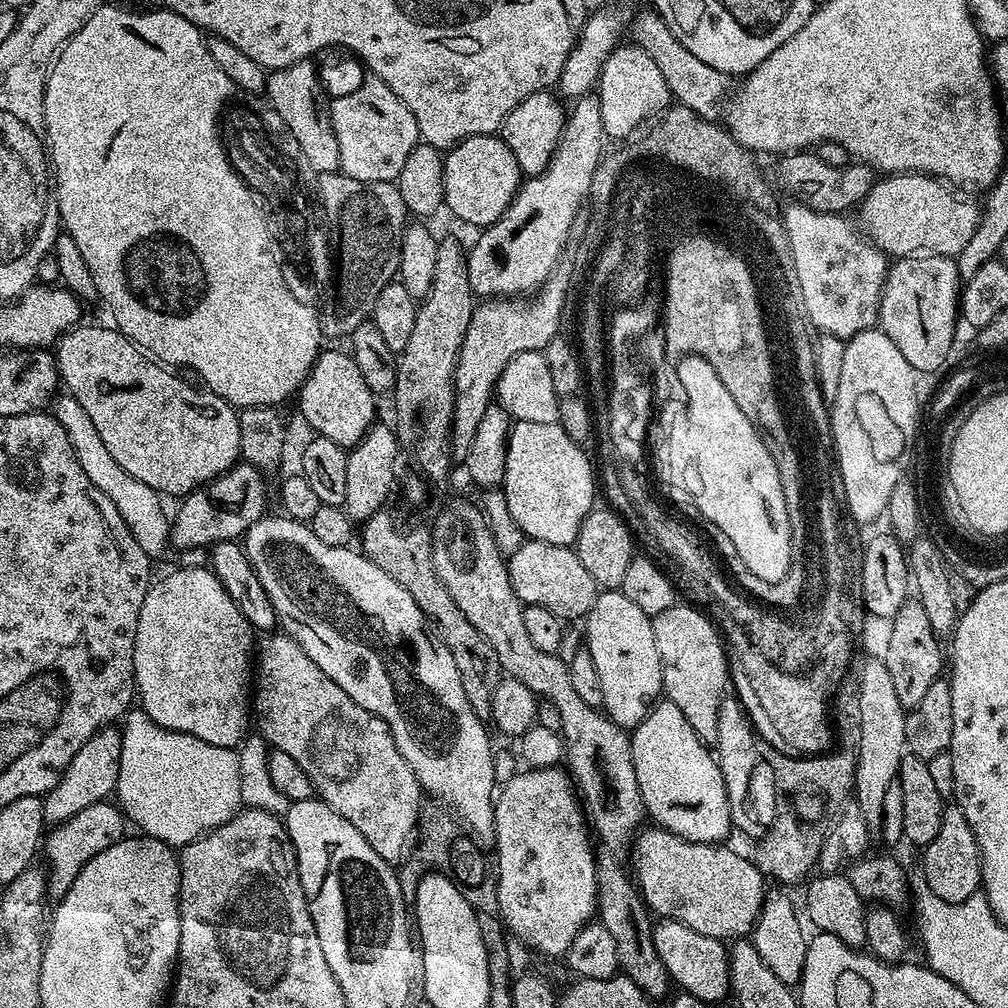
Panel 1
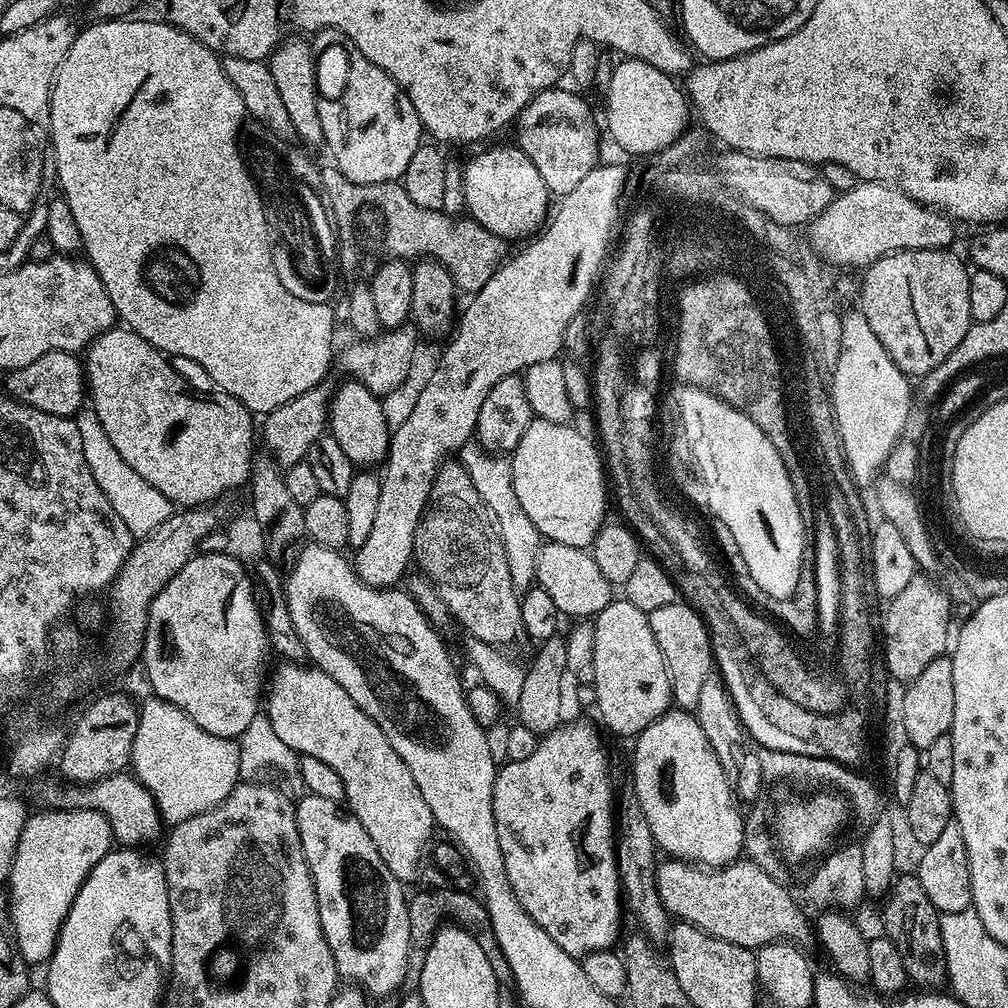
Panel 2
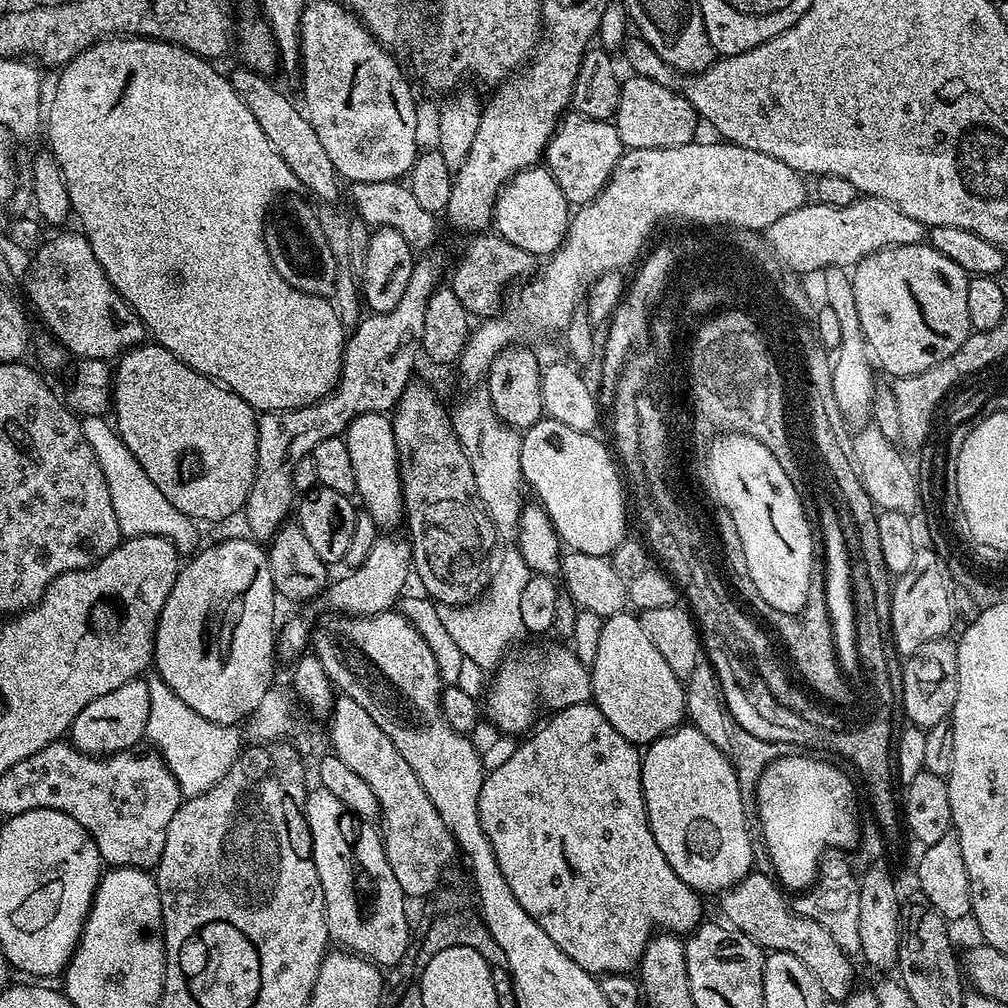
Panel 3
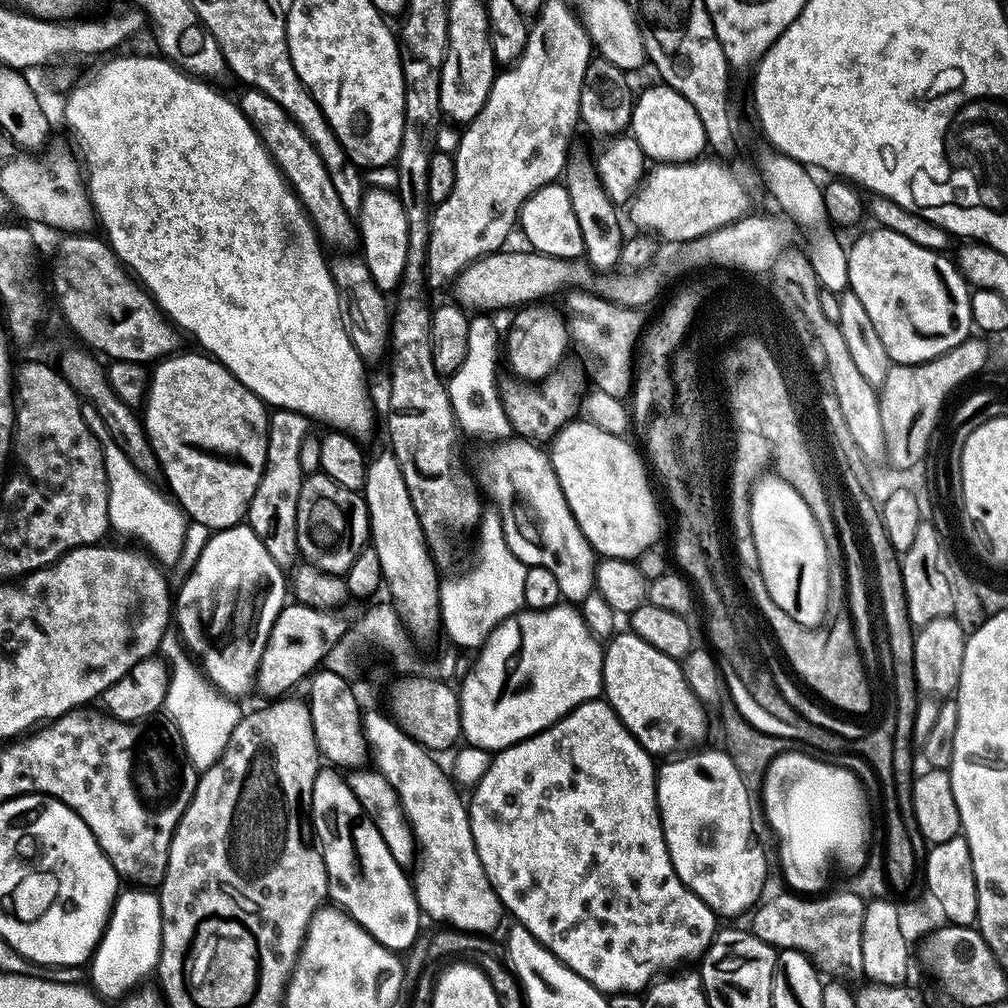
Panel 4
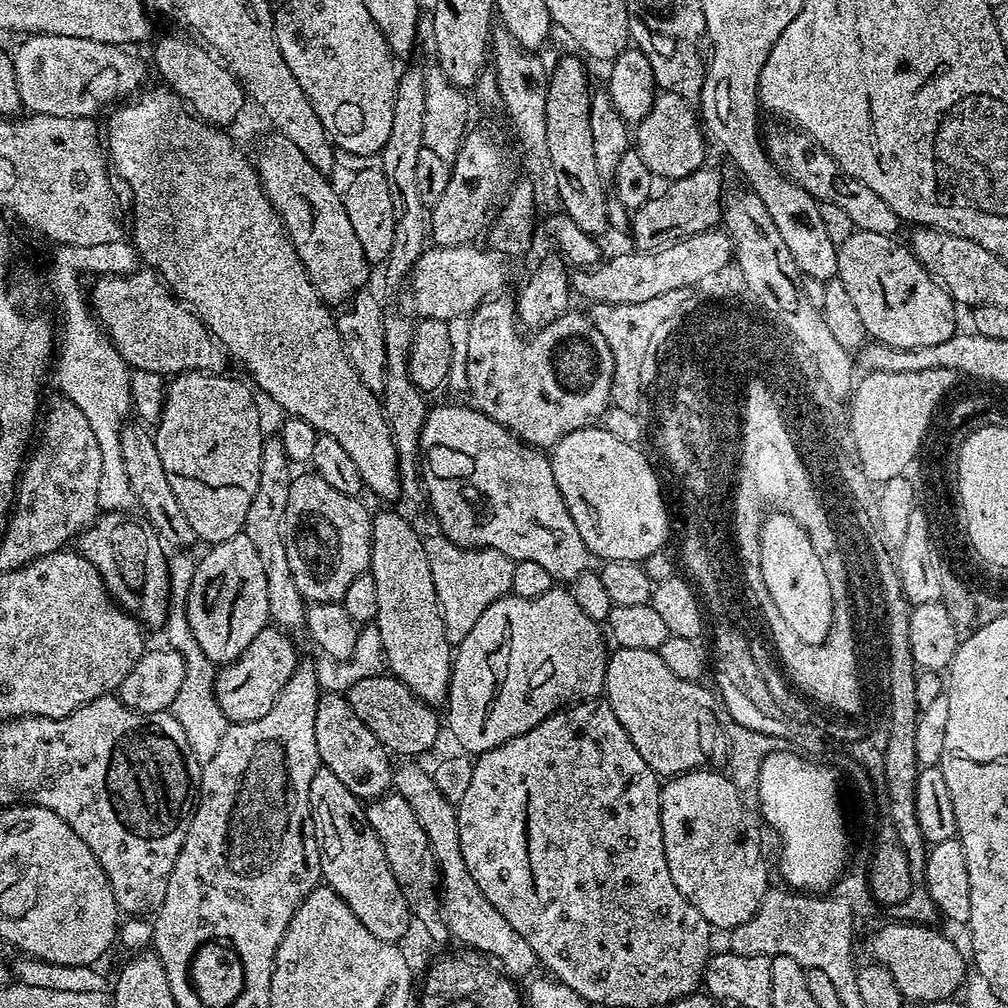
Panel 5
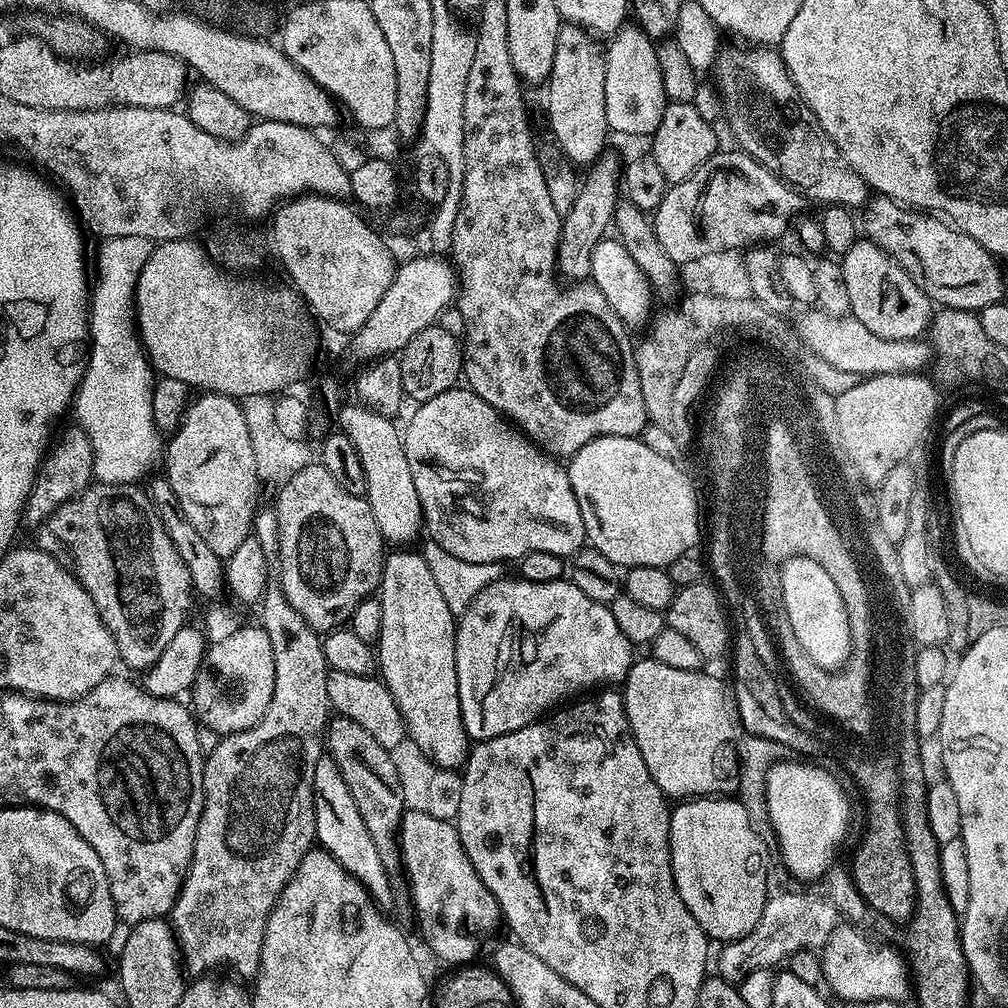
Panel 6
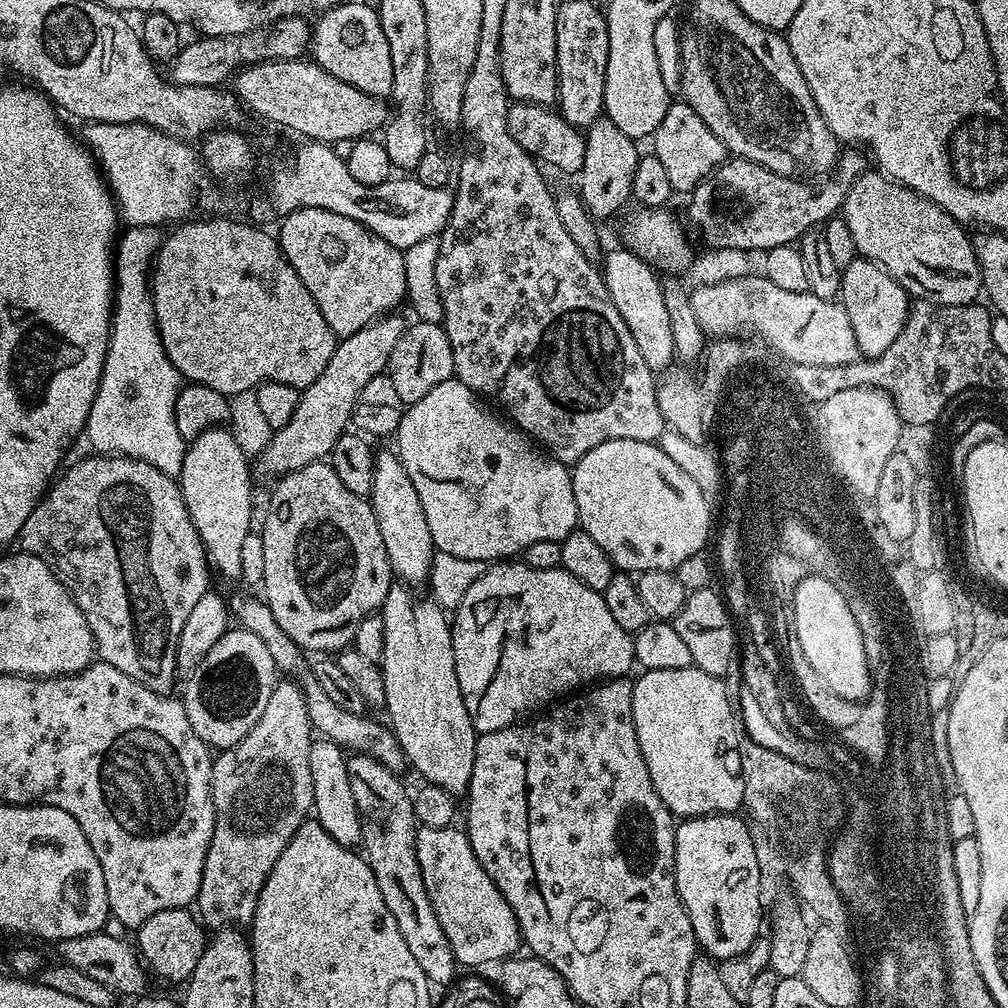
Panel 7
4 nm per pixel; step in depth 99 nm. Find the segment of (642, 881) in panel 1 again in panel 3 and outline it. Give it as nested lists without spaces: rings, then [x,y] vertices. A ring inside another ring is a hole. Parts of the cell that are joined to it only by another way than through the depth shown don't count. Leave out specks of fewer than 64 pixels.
[[[753,870],[719,897],[720,908],[725,916],[723,919],[768,952],[794,954],[794,958],[803,962],[806,970],[810,970],[810,974],[818,978],[818,986],[822,986],[825,997],[829,1001],[842,1002],[854,991],[853,957],[844,952],[838,942],[834,942],[824,921],[796,910],[791,912],[780,892],[784,893],[781,885],[774,882],[773,877],[764,877],[760,872]]]

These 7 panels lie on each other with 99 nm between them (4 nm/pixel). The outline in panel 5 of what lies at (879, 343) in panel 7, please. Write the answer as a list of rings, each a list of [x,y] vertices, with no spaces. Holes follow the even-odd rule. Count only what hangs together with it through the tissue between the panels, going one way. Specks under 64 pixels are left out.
[[[855,230],[850,234],[850,238],[847,238],[846,242],[842,242],[836,249],[838,254],[838,279],[846,286],[846,291],[850,293],[850,299],[854,302],[854,310],[858,310],[859,316],[862,317],[862,326],[866,326],[868,336],[873,341],[889,344],[891,348],[917,348],[918,346],[938,346],[938,342],[946,342],[955,336],[958,331],[958,325],[956,325],[956,311],[958,311],[958,305],[953,300],[950,293],[944,289],[938,281],[936,281],[921,264],[916,261],[916,255],[912,252],[911,247],[899,244],[899,239],[887,236],[886,234],[874,234],[873,232],[861,232]]]

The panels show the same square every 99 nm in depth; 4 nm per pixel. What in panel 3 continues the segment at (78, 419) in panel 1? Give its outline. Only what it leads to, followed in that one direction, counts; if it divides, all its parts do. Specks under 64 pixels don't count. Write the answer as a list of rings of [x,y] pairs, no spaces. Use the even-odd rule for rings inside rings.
[[[103,415],[86,416],[82,423],[86,442],[90,442],[98,458],[98,466],[102,466],[102,474],[110,490],[110,502],[114,502],[114,518],[118,518],[121,537],[161,536],[180,551],[181,557],[191,557],[201,543],[200,532],[196,529],[199,528],[197,521],[182,514],[182,510],[175,508],[167,500],[166,494],[162,494],[162,490],[158,490],[158,486],[150,482],[150,474],[146,474],[142,466],[138,466],[138,458],[130,454],[126,442],[122,442],[115,427],[109,421],[107,424],[106,420]]]

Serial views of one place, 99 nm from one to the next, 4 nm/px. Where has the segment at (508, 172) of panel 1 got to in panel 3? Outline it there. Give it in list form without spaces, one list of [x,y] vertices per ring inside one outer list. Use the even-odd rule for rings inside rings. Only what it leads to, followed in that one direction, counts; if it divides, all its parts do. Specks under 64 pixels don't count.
[[[533,166],[517,172],[496,196],[492,224],[502,238],[522,246],[533,258],[547,258],[558,251],[568,232],[570,205],[547,167]]]

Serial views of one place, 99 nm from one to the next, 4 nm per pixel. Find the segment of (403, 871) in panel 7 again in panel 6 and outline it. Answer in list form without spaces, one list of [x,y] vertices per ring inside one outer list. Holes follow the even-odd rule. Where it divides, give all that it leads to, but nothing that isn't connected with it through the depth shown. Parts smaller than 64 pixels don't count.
[[[339,714],[333,715],[326,725],[326,752],[338,766],[338,770],[342,770],[346,786],[350,786],[354,806],[358,806],[362,822],[365,823],[378,854],[381,855],[383,868],[389,875],[397,875],[403,869],[399,828],[406,811],[406,803],[404,804],[400,774],[392,758],[393,753],[367,734],[362,726],[358,726],[358,722]]]

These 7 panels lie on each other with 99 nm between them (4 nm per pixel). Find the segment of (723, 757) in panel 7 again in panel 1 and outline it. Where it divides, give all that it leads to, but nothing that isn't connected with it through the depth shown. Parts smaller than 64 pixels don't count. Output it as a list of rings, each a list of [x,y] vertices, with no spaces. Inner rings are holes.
[[[604,590],[597,595],[586,623],[586,647],[590,658],[594,658],[598,679],[602,681],[603,711],[619,728],[635,730],[647,718],[652,705],[661,699],[664,690],[662,662],[658,645],[654,642],[652,617],[638,610],[623,592]]]

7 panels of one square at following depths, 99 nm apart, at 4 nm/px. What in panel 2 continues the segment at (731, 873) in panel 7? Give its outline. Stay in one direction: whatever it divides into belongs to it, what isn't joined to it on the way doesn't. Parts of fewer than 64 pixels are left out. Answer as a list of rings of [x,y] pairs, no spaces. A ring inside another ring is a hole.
[[[669,710],[646,730],[635,737],[632,748],[632,788],[636,791],[635,803],[652,831],[652,838],[661,853],[686,860],[705,868],[722,868],[743,853],[742,808],[734,791],[733,781],[724,772],[717,754],[703,734],[695,715],[688,710]]]

